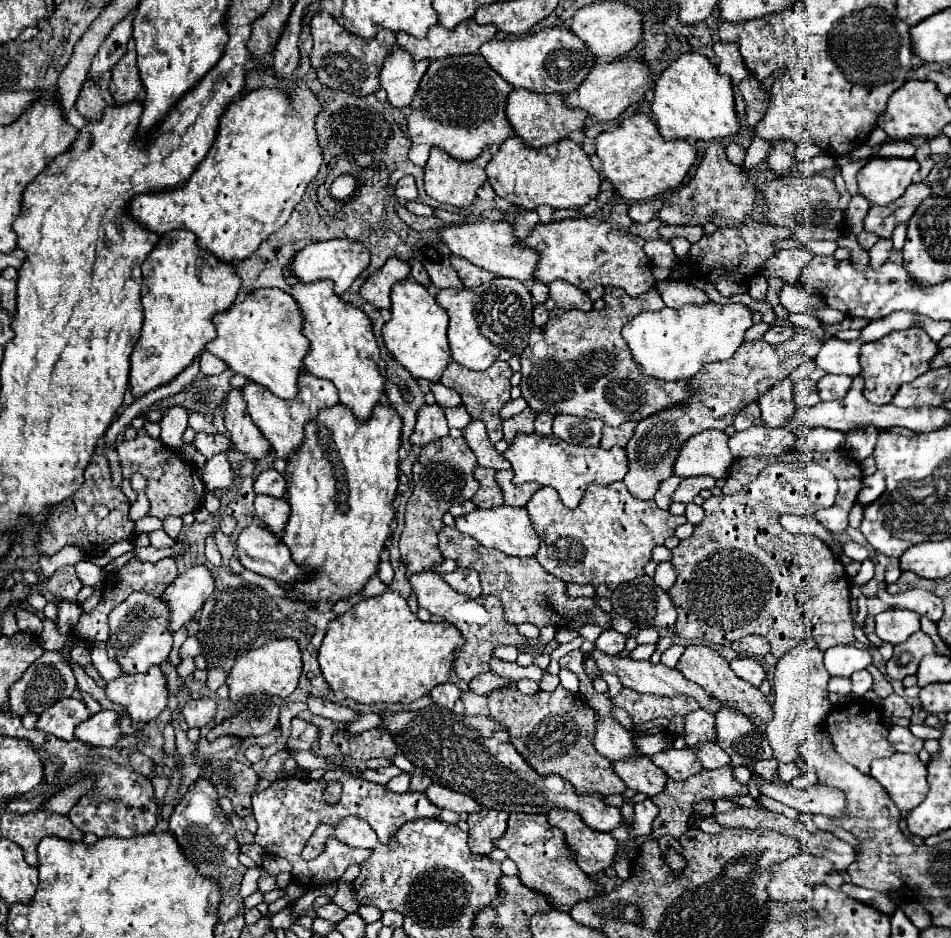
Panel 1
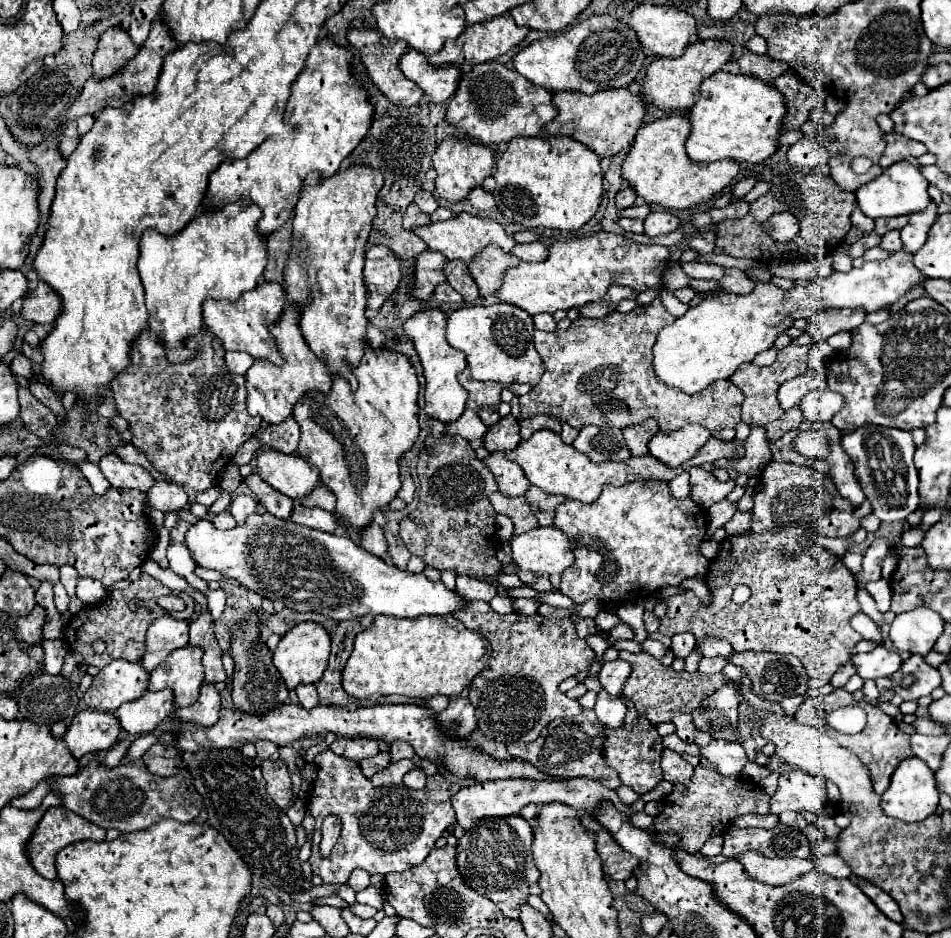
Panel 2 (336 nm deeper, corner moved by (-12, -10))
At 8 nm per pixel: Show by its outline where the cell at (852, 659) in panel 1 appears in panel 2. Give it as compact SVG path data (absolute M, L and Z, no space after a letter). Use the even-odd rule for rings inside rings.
M876 648L874 652L866 654L854 654L850 658L852 666L856 668L856 674L864 680L882 677L891 677L902 664L902 658L896 652L890 652L886 648Z

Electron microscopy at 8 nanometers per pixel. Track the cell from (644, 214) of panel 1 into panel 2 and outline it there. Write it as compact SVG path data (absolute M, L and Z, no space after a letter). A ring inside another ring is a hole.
M654 210L644 220L644 234L646 236L660 236L660 234L674 232L678 226L680 226L680 220L674 214Z

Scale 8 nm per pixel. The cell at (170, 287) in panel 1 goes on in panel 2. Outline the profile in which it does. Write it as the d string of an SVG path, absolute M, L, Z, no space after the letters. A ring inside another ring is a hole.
M248 200L226 204L220 210L210 210L188 222L188 226L178 236L162 236L156 230L146 230L140 242L138 272L142 286L146 290L146 306L150 312L150 330L160 338L168 362L188 362L194 352L184 344L190 336L200 334L202 326L202 302L212 300L230 300L236 302L244 292L254 290L258 278L266 268L266 246L264 238L256 232L256 222L262 210Z

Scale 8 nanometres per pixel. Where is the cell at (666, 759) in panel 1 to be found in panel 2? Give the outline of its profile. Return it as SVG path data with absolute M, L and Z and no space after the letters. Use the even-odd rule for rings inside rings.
M666 748L662 752L662 772L664 772L664 780L672 784L688 784L692 780L694 768L678 752Z

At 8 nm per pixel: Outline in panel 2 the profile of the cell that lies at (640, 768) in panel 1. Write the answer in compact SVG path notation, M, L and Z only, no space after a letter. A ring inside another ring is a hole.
M622 696L622 700L628 706L624 726L620 730L608 730L606 728L606 742L604 742L604 758L610 768L614 768L622 780L622 784L630 786L636 794L650 792L660 780L662 780L662 768L660 768L660 756L664 750L662 738L656 732L656 726L648 724L646 718L640 718L634 712L634 706Z

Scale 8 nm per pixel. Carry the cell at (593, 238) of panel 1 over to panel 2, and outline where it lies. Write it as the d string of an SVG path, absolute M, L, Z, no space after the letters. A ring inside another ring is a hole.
M600 230L584 238L554 242L544 262L520 262L520 266L508 268L496 296L502 302L520 306L532 316L540 312L554 314L556 310L600 300L612 284L628 286L636 292L660 288L668 256L670 250L666 246L646 246L628 240L626 236Z

